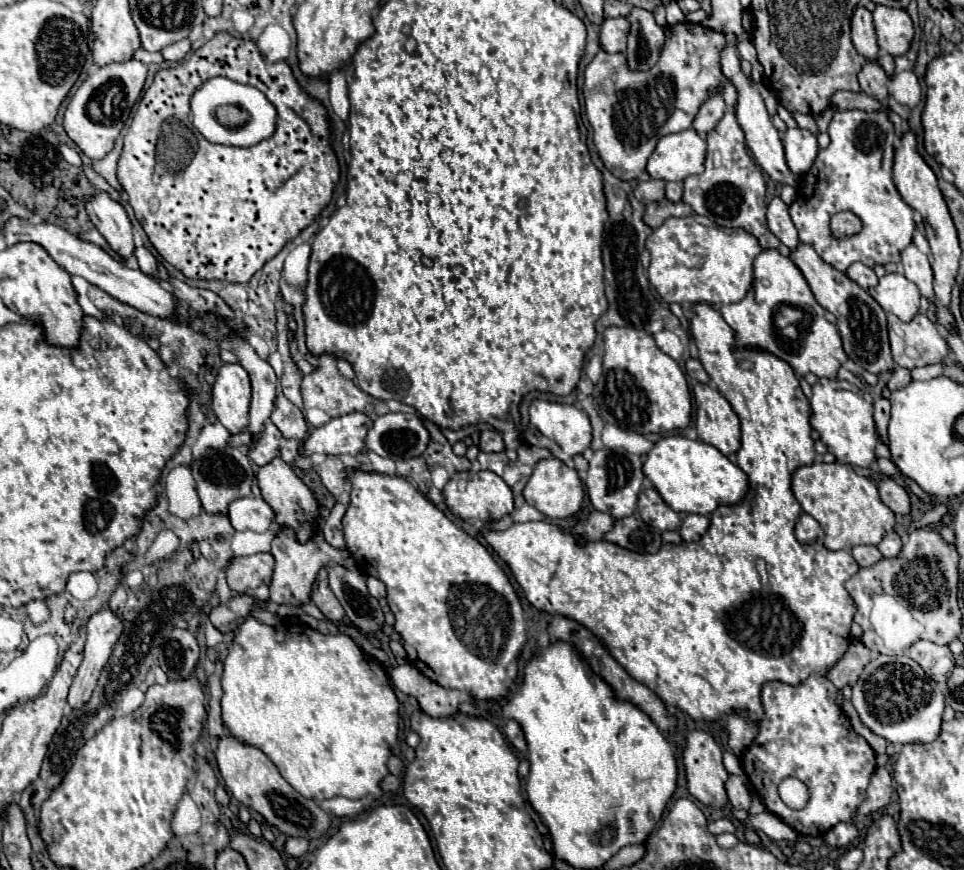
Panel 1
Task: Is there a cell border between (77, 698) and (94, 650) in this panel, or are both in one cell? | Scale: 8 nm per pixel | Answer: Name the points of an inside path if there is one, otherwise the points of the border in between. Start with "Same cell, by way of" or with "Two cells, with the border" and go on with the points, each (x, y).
Same cell, by way of (87, 674)

